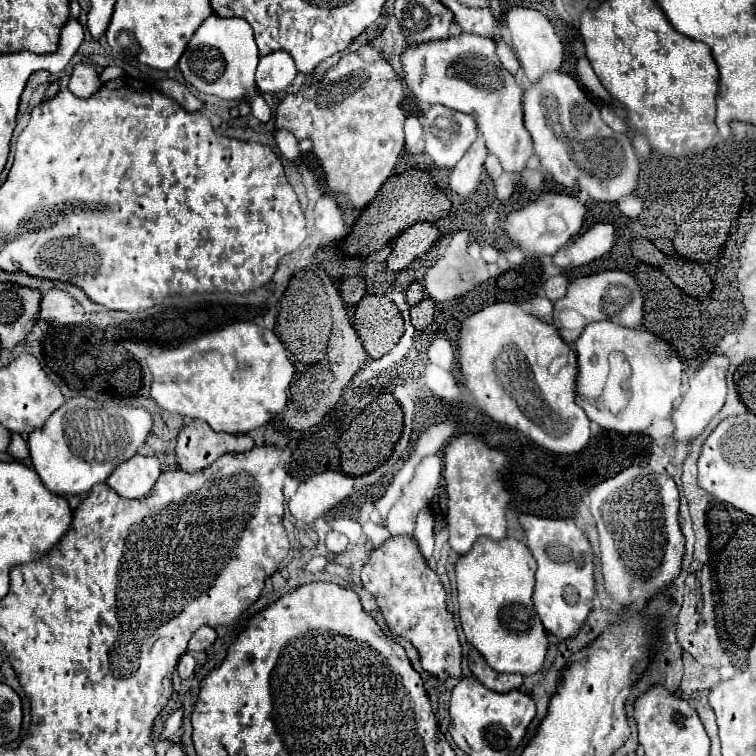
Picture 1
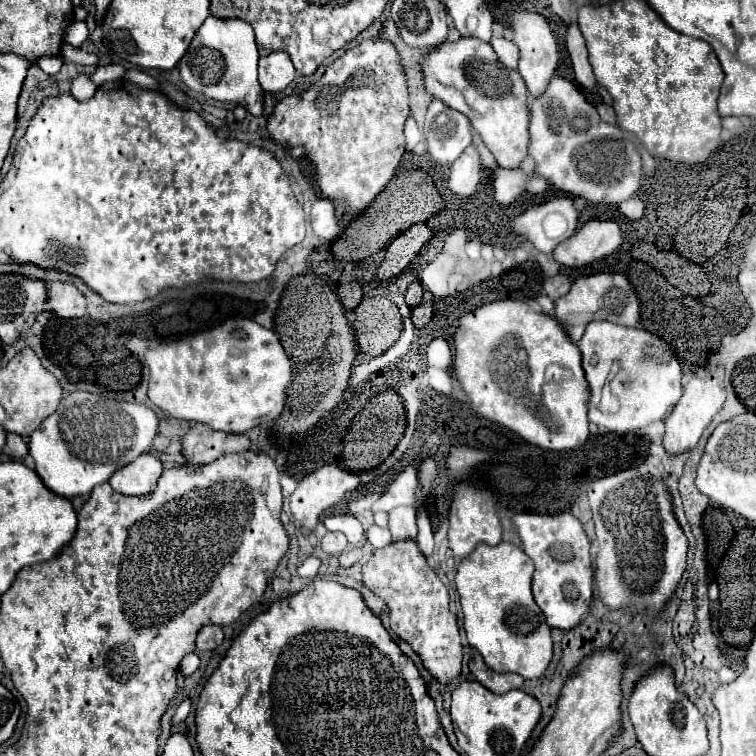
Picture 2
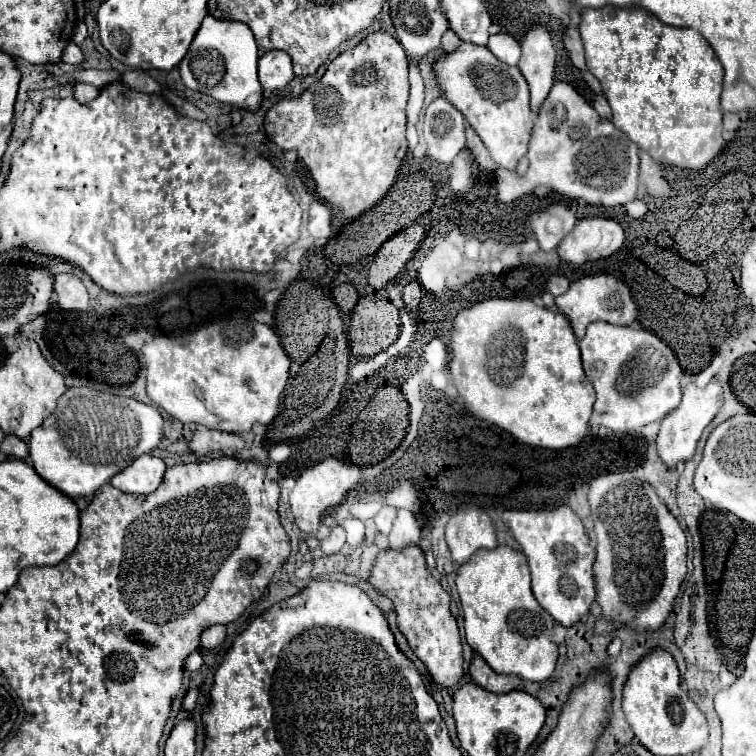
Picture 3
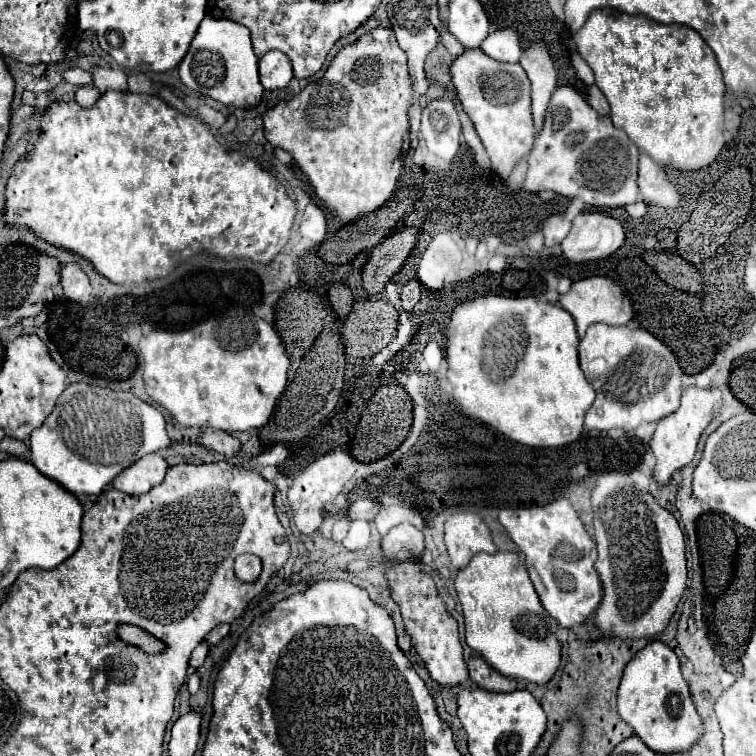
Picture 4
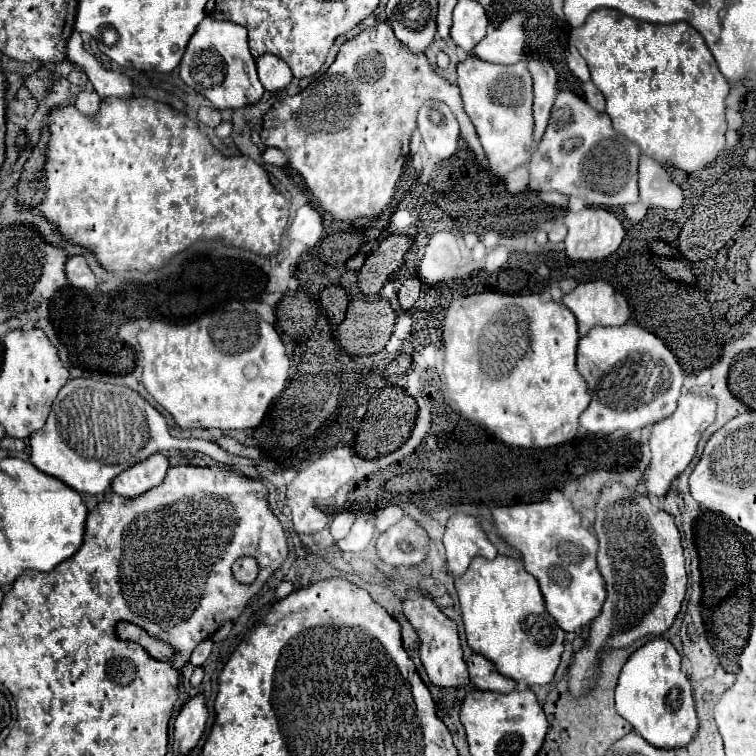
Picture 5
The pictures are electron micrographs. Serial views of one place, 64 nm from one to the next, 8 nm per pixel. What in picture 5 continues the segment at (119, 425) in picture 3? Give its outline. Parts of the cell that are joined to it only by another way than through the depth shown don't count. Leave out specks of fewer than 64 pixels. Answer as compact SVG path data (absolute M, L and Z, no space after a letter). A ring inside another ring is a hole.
M90 378L70 380L60 390L58 398L54 400L52 412L50 412L44 428L30 434L32 464L40 472L62 480L66 486L70 486L78 494L92 494L92 496L104 494L110 488L112 480L120 472L124 472L126 468L134 466L136 462L146 460L148 456L156 454L156 452L164 452L164 450L172 450L172 448L201 452L224 465L256 465L253 460L232 455L210 441L172 438L170 432L168 432L164 416L156 408L152 408L138 392L134 392L126 386L110 386L106 382L90 382Z

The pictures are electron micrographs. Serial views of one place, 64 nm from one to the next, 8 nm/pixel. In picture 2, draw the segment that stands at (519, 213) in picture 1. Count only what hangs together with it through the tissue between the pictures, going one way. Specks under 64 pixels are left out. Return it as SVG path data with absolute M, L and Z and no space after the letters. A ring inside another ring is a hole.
M568 196L532 206L512 220L512 230L544 254L552 254L560 242L574 234L576 226L578 210Z

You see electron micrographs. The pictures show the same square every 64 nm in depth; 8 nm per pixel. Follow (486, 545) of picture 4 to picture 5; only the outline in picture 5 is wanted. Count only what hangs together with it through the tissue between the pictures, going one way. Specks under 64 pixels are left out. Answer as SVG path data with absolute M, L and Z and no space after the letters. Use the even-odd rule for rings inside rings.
M452 514L448 518L444 546L448 568L454 576L464 574L474 556L484 556L492 560L498 554L492 542L486 538L480 522L470 514Z

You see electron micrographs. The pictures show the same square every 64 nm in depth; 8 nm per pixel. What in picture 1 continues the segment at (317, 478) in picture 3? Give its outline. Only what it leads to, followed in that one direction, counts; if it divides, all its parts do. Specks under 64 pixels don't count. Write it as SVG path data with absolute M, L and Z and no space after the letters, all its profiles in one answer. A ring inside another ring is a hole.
M326 470L312 476L312 488L298 488L290 498L288 506L298 522L312 524L316 518L324 516L330 508L342 502L354 488L354 478Z

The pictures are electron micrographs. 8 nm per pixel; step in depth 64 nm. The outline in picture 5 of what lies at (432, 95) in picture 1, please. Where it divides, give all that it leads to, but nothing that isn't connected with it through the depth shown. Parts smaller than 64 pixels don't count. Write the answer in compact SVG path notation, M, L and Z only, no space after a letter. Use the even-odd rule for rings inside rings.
M470 54L458 64L458 86L464 102L464 110L470 116L484 152L490 160L492 174L504 178L510 170L528 164L532 150L532 82L524 62L502 66L484 62Z

